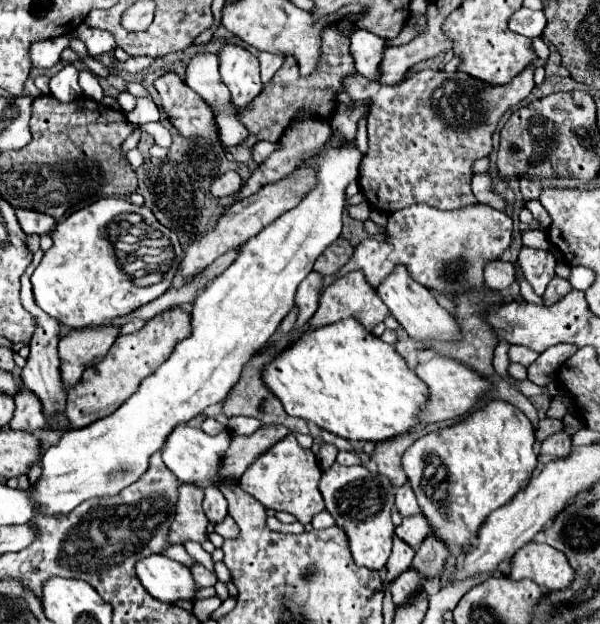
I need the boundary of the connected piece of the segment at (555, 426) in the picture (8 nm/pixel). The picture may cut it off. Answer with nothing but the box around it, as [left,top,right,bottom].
[538,419,562,435]

